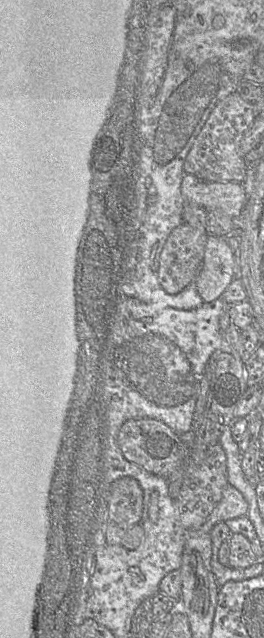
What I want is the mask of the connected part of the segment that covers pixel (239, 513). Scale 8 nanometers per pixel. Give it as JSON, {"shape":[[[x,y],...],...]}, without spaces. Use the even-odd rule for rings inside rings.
{"shape":[[[228,485],[224,489],[220,501],[214,507],[206,522],[198,529],[184,531],[183,545],[189,537],[210,533],[213,526],[218,522],[225,522],[230,519],[244,517],[247,516],[247,513],[248,504],[243,495],[236,488]]]}

